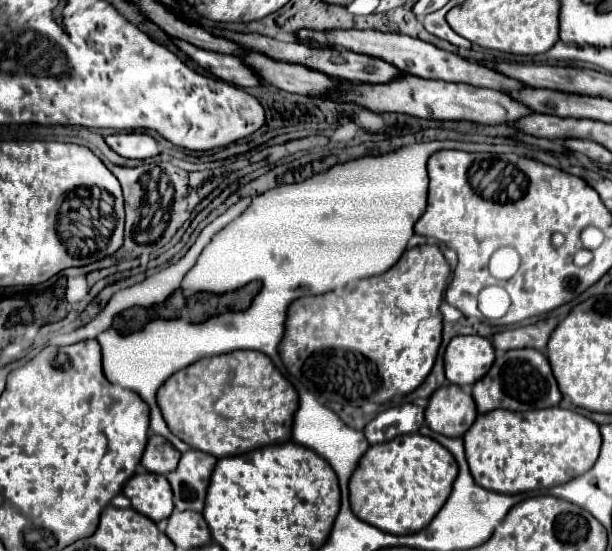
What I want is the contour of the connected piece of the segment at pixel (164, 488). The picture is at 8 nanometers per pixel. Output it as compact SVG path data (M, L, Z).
M144 472L134 474L126 486L124 496L132 502L132 508L154 522L160 522L172 514L172 488L166 476Z

